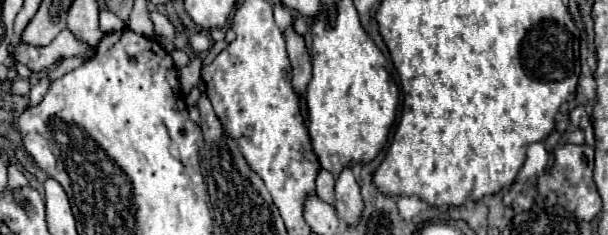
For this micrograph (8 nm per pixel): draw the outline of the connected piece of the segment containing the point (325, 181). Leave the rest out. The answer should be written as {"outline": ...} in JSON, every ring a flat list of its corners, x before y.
{"outline":[[320,168,318,176,316,176,316,194,328,202,328,204,334,204,334,174]]}

